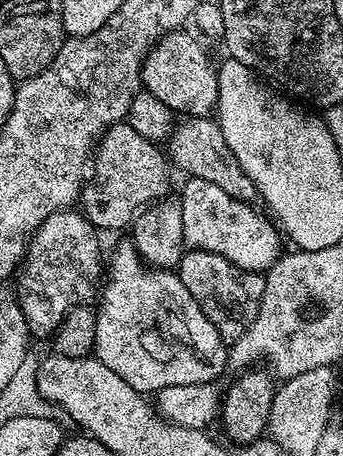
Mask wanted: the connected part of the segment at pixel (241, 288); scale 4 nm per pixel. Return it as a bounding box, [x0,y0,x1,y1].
[178,250,264,342]

